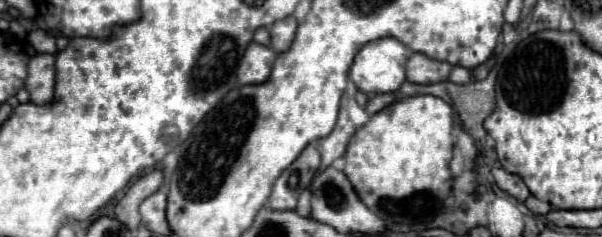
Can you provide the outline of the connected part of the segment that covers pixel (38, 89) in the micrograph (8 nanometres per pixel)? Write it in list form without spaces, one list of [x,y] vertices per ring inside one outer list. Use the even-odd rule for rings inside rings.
[[[37,53],[29,59],[29,73],[25,89],[31,95],[31,101],[37,105],[49,103],[53,99],[55,87],[55,55]]]

